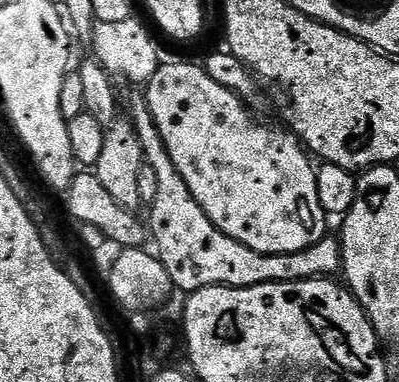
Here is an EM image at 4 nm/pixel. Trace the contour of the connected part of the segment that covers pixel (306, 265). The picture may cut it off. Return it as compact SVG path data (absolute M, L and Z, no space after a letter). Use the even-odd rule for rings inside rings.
M134 91L124 97L124 113L136 135L140 139L140 147L145 168L154 176L154 198L149 198L150 221L148 217L148 237L154 246L153 252L164 265L175 290L183 289L183 294L195 293L197 289L213 285L227 285L233 289L256 287L264 283L277 281L307 281L313 277L329 278L342 268L342 247L337 236L327 235L312 247L295 253L268 255L260 251L252 251L252 247L244 247L236 239L224 235L204 215L204 211L196 203L194 192L184 183L184 175L176 167L173 155L166 150L164 139L160 139L160 131L152 119L152 111L146 102L146 94Z

